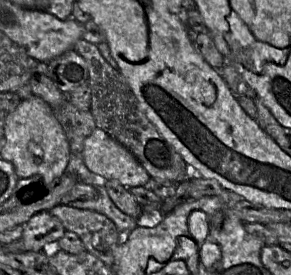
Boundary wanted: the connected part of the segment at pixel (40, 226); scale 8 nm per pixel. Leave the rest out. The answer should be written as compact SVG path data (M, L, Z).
M41 211L33 215L25 225L23 225L22 239L27 251L49 253L57 247L57 241L62 238L66 229L62 222L49 211Z

